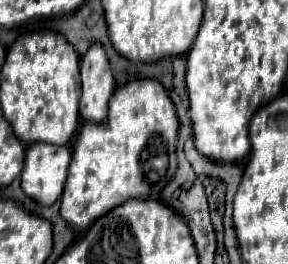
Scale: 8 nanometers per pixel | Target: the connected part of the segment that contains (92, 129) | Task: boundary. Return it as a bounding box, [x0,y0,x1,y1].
[60,80,178,232]

